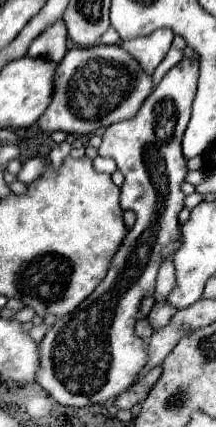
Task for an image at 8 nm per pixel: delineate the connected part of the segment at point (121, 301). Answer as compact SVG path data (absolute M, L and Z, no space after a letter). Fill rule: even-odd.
M185 57L175 67L169 69L169 73L151 91L151 95L145 99L145 103L141 105L139 113L133 119L109 125L103 135L99 155L111 157L117 163L117 169L123 173L125 183L121 185L121 209L133 211L137 215L137 221L135 227L125 235L117 253L113 255L111 267L103 277L103 281L99 283L99 287L75 311L67 313L67 317L59 317L55 325L47 331L45 339L41 341L41 369L39 369L37 383L57 403L69 407L87 407L91 403L111 401L123 391L127 391L127 387L135 379L135 373L139 373L143 361L147 361L145 341L135 335L133 327L135 321L145 317L155 303L153 291L155 291L155 277L161 261L167 255L175 253L175 249L179 249L181 245L177 215L183 209L185 195L181 191L181 183L185 181L187 175L187 159L181 153L181 139L191 117L191 103L195 99L197 79L199 79L197 57Z

